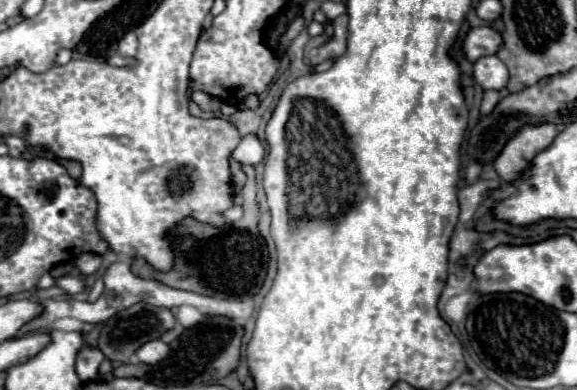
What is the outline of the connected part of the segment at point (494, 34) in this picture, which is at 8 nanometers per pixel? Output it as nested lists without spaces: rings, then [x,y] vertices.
[[[477,26],[477,28],[471,28],[471,32],[467,34],[467,38],[463,42],[463,50],[465,50],[467,58],[471,62],[475,62],[481,56],[497,54],[499,44],[503,44],[503,36],[495,28]]]

